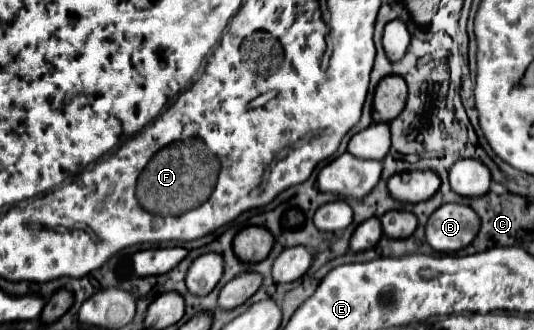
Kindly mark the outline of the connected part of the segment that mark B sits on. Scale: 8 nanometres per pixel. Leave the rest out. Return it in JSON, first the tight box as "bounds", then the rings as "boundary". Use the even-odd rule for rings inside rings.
{"bounds":[425,205,479,253],"boundary":[[[443,205],[427,221],[425,241],[437,253],[455,253],[467,247],[479,231],[479,217],[465,205]]]}

